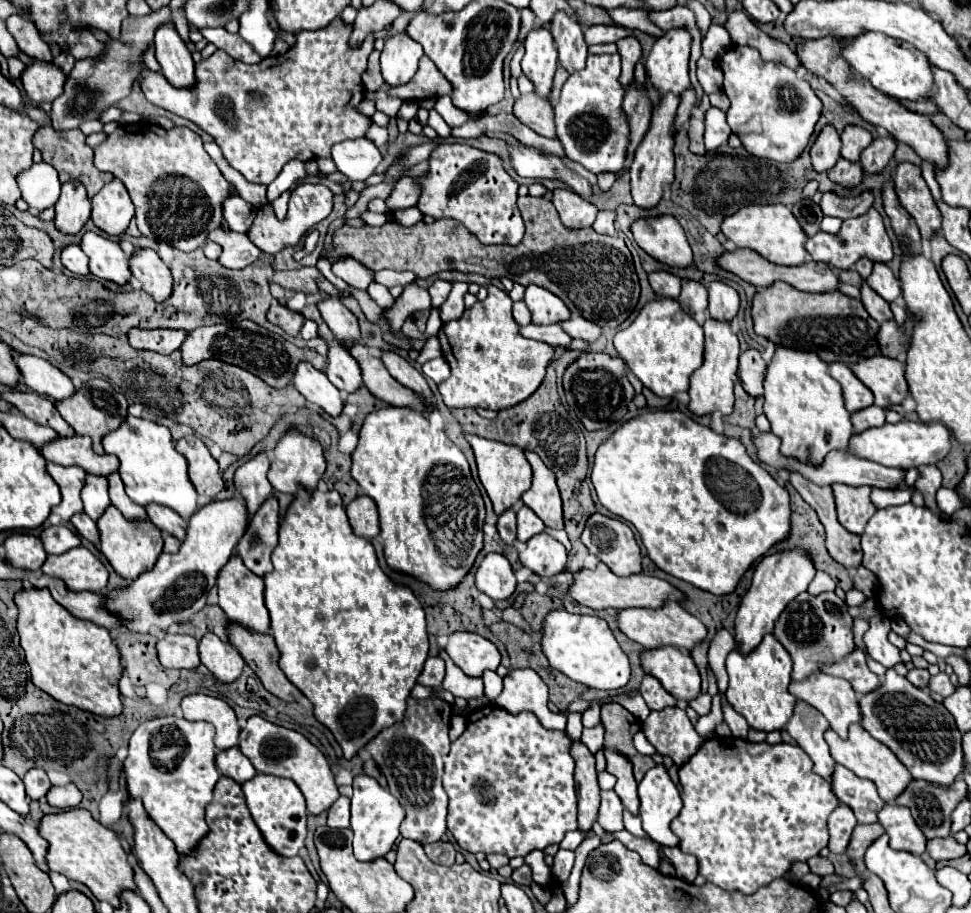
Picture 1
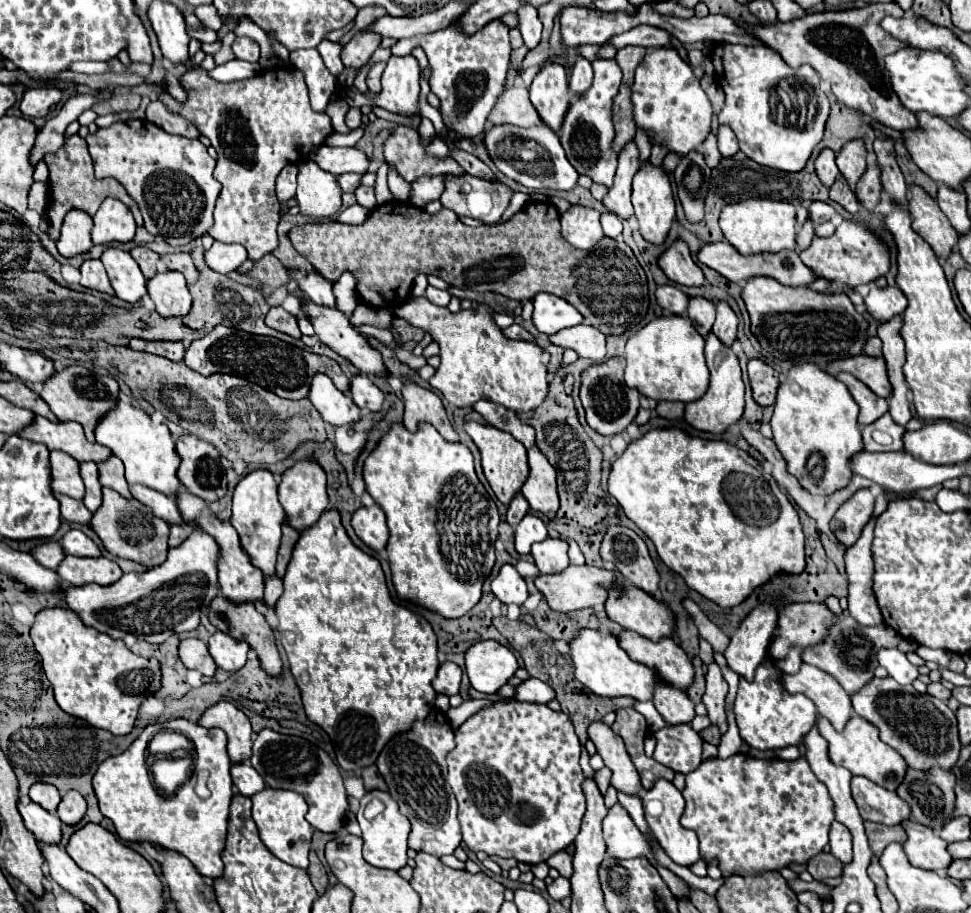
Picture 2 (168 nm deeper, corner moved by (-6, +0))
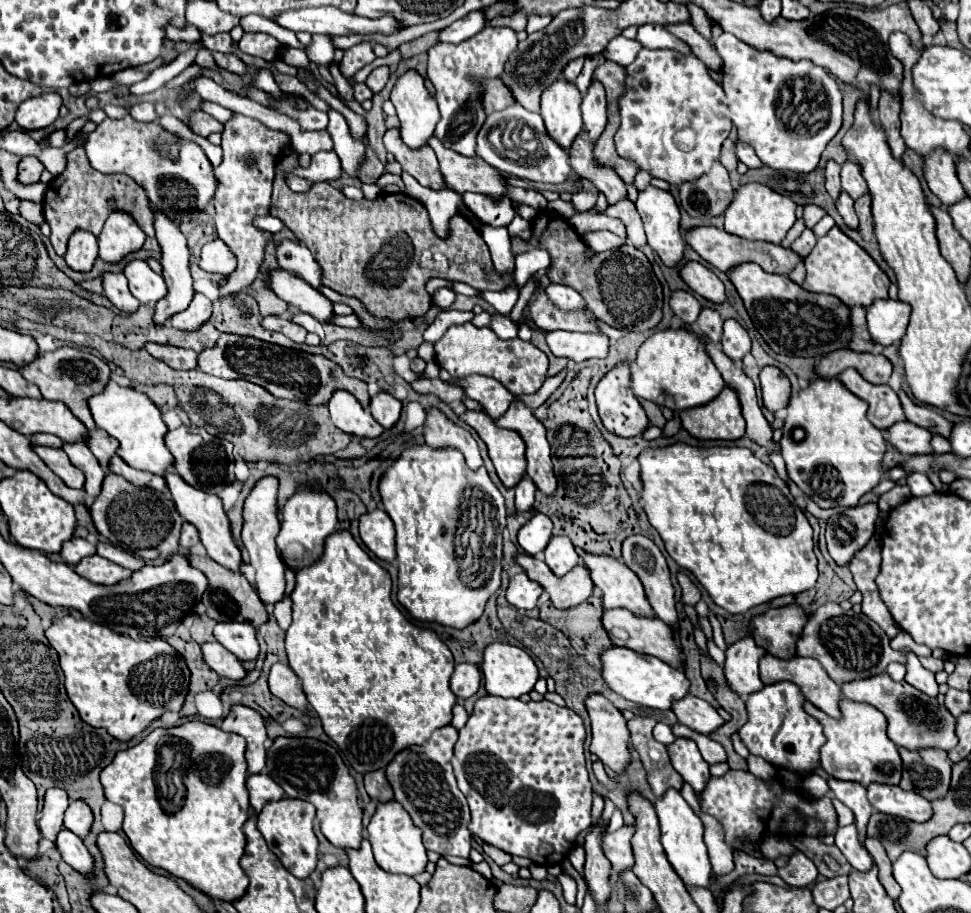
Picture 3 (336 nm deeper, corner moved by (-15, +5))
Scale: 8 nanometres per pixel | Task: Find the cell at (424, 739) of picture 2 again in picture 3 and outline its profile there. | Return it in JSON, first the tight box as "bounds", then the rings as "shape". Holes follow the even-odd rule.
{"bounds":[386,724,472,858],"shape":[[[448,724],[444,728],[438,728],[424,744],[406,748],[406,752],[398,752],[386,768],[386,778],[392,784],[394,798],[412,816],[414,824],[424,832],[426,850],[434,850],[440,856],[468,858],[472,848],[472,834],[468,830],[470,810],[466,796],[458,788],[450,764],[456,740],[458,730],[454,726]]]}

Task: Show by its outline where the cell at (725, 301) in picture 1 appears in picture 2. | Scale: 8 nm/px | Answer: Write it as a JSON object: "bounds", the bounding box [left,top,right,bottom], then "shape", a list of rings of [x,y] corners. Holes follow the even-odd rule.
{"bounds":[711,301,737,347],"shape":[[[719,301],[717,303],[717,319],[715,325],[711,329],[727,347],[731,347],[737,339],[737,315],[733,313],[733,309],[725,303]]]}

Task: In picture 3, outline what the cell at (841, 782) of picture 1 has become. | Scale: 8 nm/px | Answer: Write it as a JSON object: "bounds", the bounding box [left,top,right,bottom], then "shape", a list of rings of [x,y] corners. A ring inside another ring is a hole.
{"bounds":[868,784,932,822],"shape":[[[870,784],[868,800],[874,810],[912,822],[926,822],[932,816],[932,804],[916,792],[906,792],[900,786]]]}

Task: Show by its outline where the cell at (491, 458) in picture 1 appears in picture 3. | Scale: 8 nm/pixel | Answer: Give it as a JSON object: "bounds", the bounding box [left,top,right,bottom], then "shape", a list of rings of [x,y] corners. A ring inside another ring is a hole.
{"bounds":[462,410,526,488],"shape":[[[468,410],[462,420],[470,424],[478,436],[486,442],[490,460],[494,462],[496,474],[506,488],[514,488],[526,472],[524,440],[514,430],[498,428],[484,412]]]}

